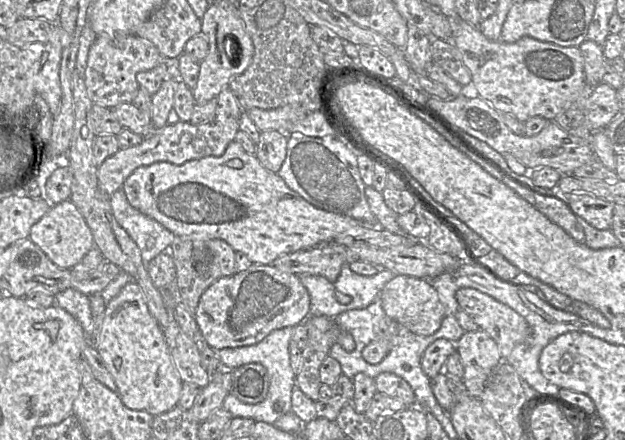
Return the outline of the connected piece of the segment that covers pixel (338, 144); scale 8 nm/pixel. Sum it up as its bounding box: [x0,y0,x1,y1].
[277,133,376,224]

